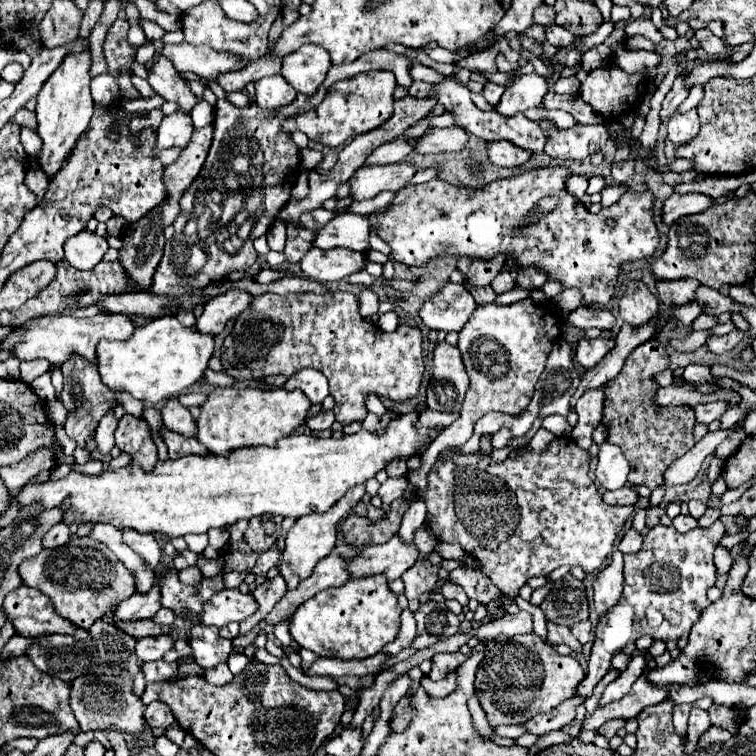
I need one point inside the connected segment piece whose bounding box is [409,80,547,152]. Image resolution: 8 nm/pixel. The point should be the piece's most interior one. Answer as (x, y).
(491, 125)

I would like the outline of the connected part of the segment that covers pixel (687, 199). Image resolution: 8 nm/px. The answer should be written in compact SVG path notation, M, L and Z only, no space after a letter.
M671 194L671 198L663 206L663 222L671 226L677 218L705 212L709 206L713 206L713 198L707 194Z

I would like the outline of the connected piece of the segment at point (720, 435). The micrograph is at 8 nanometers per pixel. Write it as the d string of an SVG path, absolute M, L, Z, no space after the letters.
M737 422L737 424L733 424L731 428L707 432L701 442L697 442L687 454L683 454L681 458L677 458L677 460L667 468L663 484L665 484L665 486L675 486L675 484L687 484L687 482L691 482L691 480L697 476L697 472L699 472L701 462L705 460L705 456L711 454L711 452L715 452L717 444L721 444L725 438L729 438L729 436L731 436L735 430L739 430L739 428L743 428L743 426Z

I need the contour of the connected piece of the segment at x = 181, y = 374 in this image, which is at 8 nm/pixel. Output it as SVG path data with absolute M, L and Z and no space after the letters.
M163 316L139 326L125 342L101 340L97 346L97 368L105 386L115 392L129 392L147 404L163 398L177 398L189 386L199 382L213 356L215 338L197 332L197 326L181 326L175 316Z

